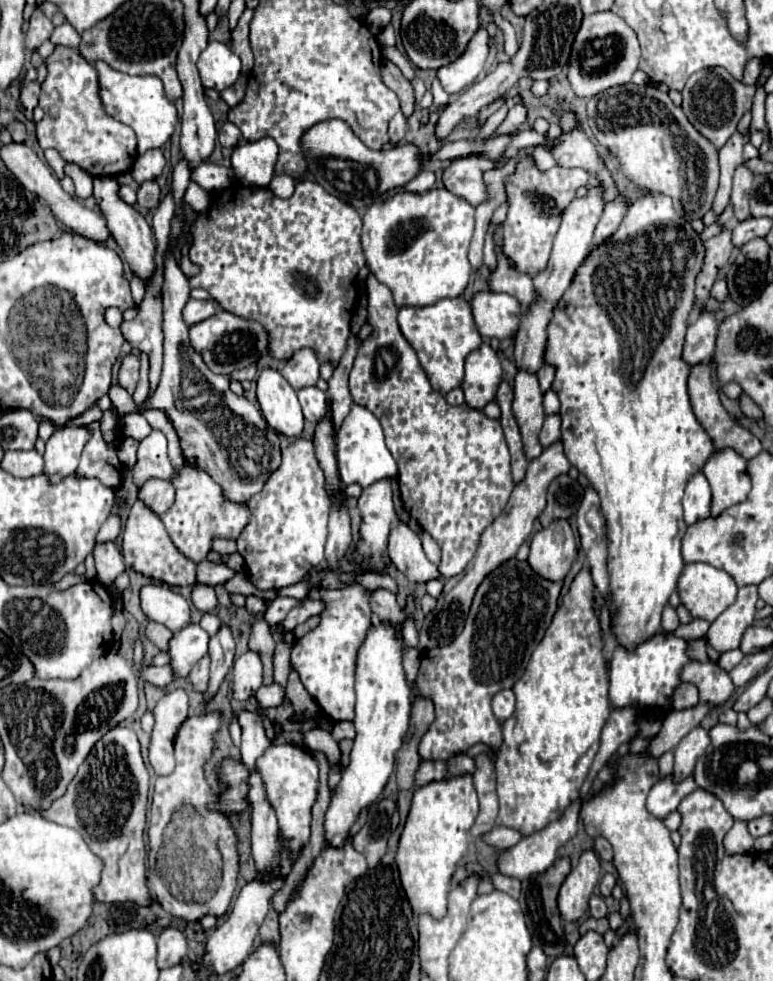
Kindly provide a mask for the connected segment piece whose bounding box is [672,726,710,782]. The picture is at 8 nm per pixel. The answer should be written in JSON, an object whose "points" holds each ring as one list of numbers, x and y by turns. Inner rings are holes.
{"points":[[696,726,682,738,682,742,674,750,674,756,676,756,674,774,672,774,674,782,680,782,688,774,692,774,698,758,704,754,708,744,710,744,710,736,708,736,708,730,704,730,702,726]]}

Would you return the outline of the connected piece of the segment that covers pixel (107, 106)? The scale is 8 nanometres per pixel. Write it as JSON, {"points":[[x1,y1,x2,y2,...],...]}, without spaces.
{"points":[[96,62,94,68,98,70,98,84,100,84,100,100,108,116,114,120,128,124,138,138,138,154,144,154,150,148,160,148,174,132,178,122,176,106,164,96,162,82,156,76,128,76,124,72,112,70,106,62]]}

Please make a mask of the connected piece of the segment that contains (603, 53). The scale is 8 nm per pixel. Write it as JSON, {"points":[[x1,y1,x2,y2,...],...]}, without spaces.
{"points":[[596,12,584,18,572,58,568,62,568,80,576,96,594,96,612,86,628,84,640,62,640,46,636,32,614,12]]}

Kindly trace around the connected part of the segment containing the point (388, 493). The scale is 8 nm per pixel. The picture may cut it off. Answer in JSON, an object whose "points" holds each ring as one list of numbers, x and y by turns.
{"points":[[378,480,372,486,362,490,358,498,358,508,362,514,362,528,360,528,360,544,354,552,356,558,370,558,372,566,384,566,388,532,396,522,394,502,392,502,392,488,390,480]]}

